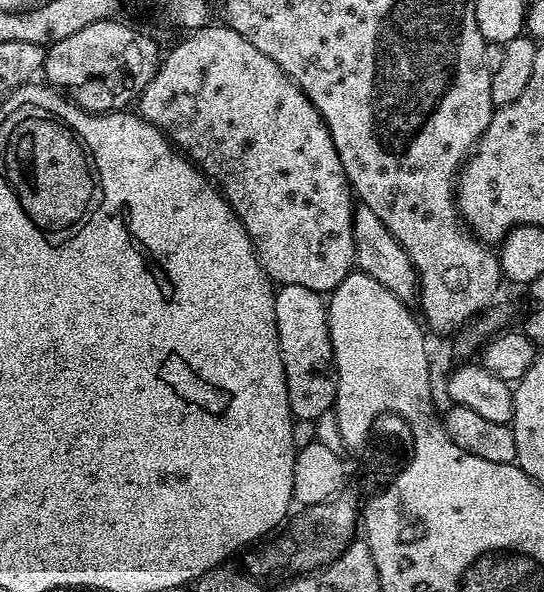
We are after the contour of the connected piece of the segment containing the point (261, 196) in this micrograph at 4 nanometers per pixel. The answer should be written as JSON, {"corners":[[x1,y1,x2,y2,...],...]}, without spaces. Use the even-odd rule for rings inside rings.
{"corners":[[206,25,196,28,182,43,177,43,161,60,155,77,143,89,139,100,139,114,142,119,152,123,154,127,166,135,174,147,180,149,191,160,193,166,200,169,204,175,219,188,231,209,239,217,239,221,247,229,249,240,253,242,253,252,257,254,259,265,274,284,286,287,287,285,303,285,303,289,311,289,318,293,332,293,341,282,354,270,355,241,353,240,353,208,355,196,349,179,343,169,343,161,339,161,339,153,335,149,335,141,331,141,331,133,323,121,323,117,315,109,315,105,304,95,291,76,283,73,267,53,259,53,247,37,235,33,227,25,213,27]]}

